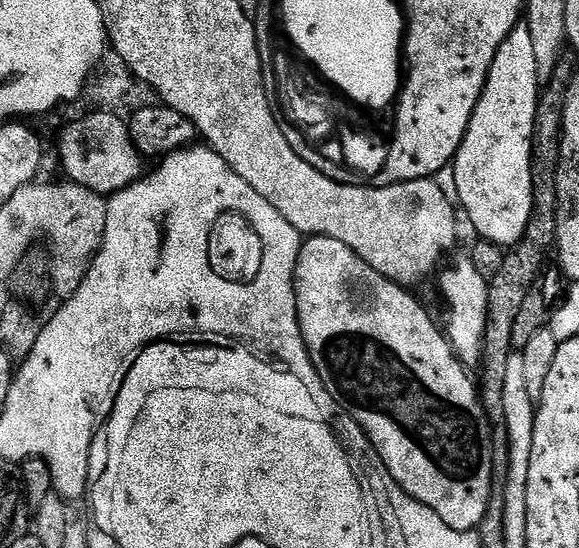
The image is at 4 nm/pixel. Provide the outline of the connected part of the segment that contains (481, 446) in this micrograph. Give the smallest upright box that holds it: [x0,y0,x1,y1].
[296,235,492,531]

